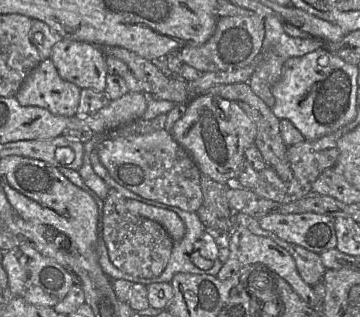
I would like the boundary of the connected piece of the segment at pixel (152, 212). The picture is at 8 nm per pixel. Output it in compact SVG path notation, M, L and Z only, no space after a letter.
M126 199L126 208L136 216L159 223L165 228L173 241L179 241L185 234L185 224L173 211L149 205L134 199Z

